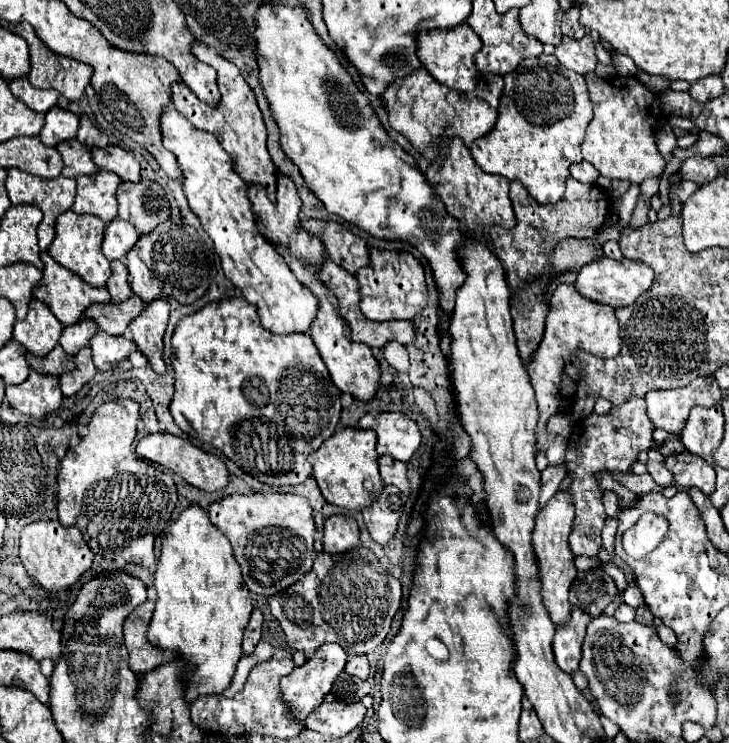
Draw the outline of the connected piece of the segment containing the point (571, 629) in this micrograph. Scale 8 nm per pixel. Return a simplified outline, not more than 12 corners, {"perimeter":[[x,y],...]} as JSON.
{"perimeter":[[573,609],[555,631],[553,655],[565,673],[579,669],[581,643],[591,617]]}

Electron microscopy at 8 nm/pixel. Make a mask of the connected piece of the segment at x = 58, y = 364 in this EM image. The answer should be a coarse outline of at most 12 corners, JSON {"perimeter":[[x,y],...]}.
{"perimeter":[[59,345],[47,357],[27,353],[27,363],[57,377],[75,369]]}

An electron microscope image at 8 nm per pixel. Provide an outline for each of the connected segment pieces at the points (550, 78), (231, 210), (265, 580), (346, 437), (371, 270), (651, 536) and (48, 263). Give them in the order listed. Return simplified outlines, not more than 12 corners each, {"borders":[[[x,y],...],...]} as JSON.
{"borders":[[[555,55],[507,73],[471,145],[539,205],[563,199],[593,107]],[[163,109],[163,145],[225,277],[271,333],[307,333],[319,299],[257,231],[213,133]],[[235,493],[207,515],[251,593],[311,571],[305,497]],[[337,429],[309,463],[327,503],[365,509],[383,491],[377,435]],[[371,249],[355,275],[369,321],[413,319],[427,305],[411,253]],[[655,513],[623,535],[627,553],[645,557],[667,533],[667,521]],[[41,255],[43,279],[33,297],[49,305],[63,327],[93,303],[109,303],[105,287],[91,287]]]}

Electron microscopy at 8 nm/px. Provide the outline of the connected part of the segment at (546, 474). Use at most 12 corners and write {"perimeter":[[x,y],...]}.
{"perimeter":[[565,465],[541,473],[539,511],[557,493],[565,479]]}

